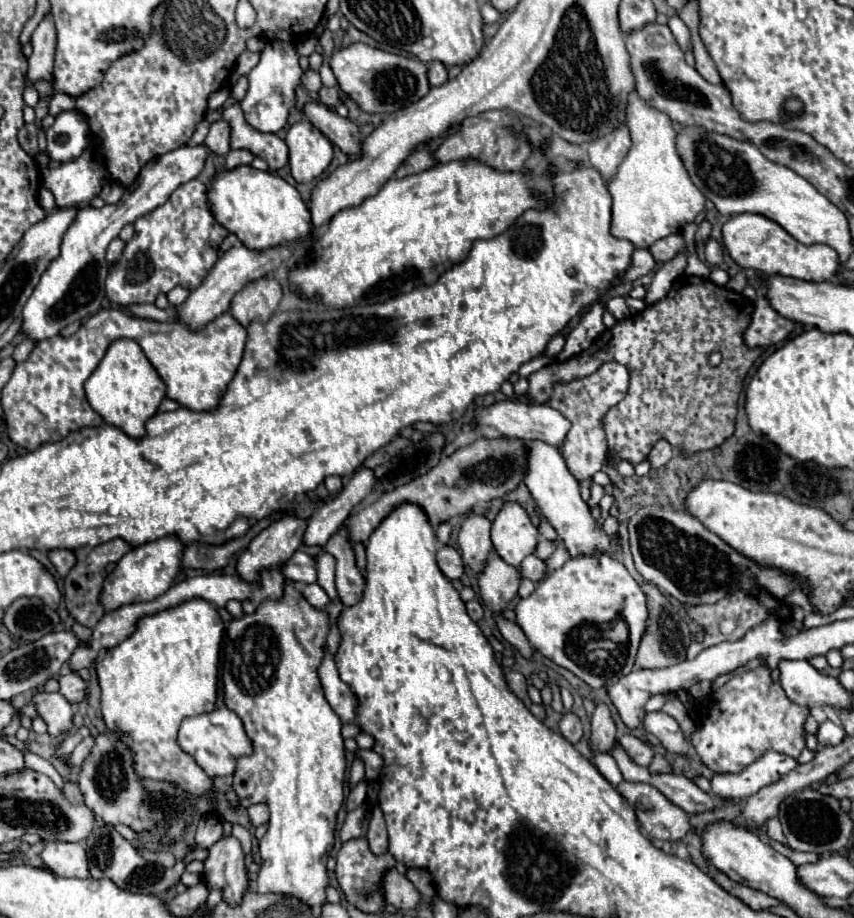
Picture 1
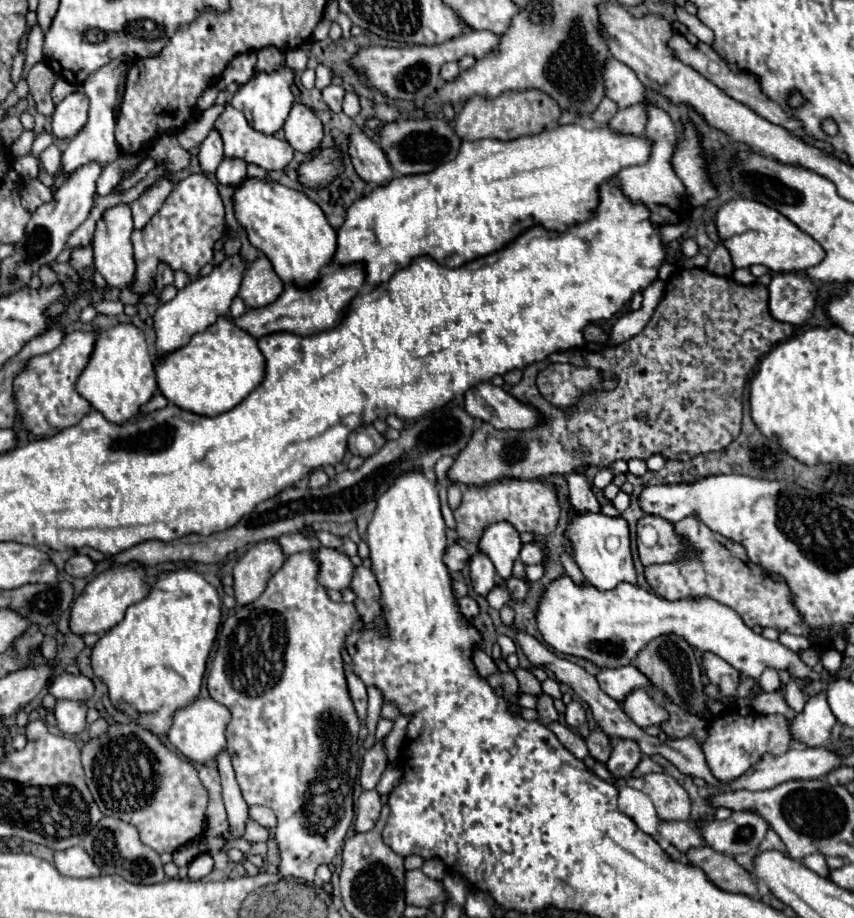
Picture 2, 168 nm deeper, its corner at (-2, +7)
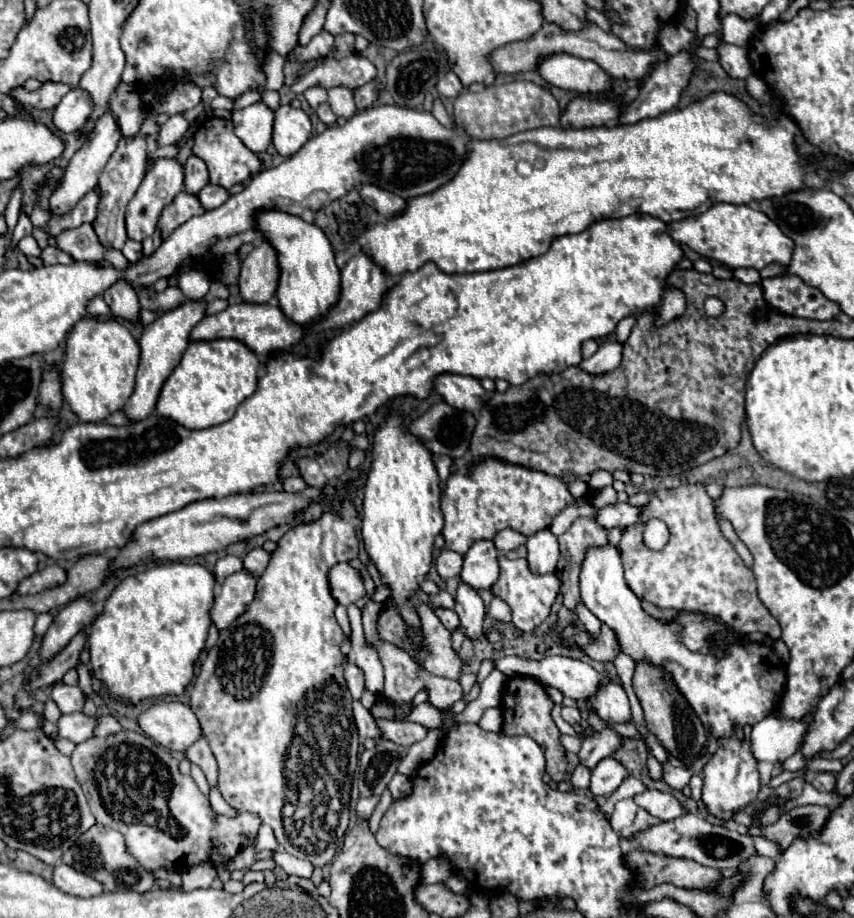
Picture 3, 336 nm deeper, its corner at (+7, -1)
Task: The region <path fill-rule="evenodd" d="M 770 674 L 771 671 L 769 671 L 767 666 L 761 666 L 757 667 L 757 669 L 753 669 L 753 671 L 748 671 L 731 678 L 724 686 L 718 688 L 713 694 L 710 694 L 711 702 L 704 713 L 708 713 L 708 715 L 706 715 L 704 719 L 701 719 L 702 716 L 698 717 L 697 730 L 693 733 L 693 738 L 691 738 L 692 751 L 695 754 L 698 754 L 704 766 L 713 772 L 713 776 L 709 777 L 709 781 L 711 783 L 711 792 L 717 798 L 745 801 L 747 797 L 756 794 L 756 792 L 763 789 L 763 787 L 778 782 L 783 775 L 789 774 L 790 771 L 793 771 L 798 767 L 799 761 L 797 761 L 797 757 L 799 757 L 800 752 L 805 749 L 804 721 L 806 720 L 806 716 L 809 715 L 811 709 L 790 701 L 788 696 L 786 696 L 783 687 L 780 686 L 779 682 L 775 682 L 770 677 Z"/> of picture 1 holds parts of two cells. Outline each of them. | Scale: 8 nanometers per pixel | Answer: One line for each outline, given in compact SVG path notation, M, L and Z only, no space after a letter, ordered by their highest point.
M767 666L757 667L753 671L731 678L724 686L710 694L711 702L704 713L708 713L708 715L704 719L701 719L702 716L698 717L697 730L691 738L691 746L692 751L699 755L704 766L713 774L740 773L750 763L754 763L755 759L768 751L777 751L797 759L800 752L805 749L804 721L811 709L790 701L783 687L779 682L775 682L770 674L771 671Z
M768 751L736 774L713 774L711 792L717 798L745 801L763 787L778 782L798 767L799 761L777 751Z

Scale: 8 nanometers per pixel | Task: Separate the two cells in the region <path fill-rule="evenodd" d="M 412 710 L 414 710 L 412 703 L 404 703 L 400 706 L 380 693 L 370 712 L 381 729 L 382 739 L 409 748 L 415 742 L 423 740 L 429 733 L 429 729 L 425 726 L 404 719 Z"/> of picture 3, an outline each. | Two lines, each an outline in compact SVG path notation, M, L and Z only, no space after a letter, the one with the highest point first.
M380 693L377 695L370 712L374 719L401 720L408 716L412 710L414 710L412 703L404 703L400 706L397 703L392 703L392 700Z
M376 719L376 722L381 729L382 739L391 740L391 742L405 746L405 748L423 740L429 733L429 729L425 726L405 719Z

